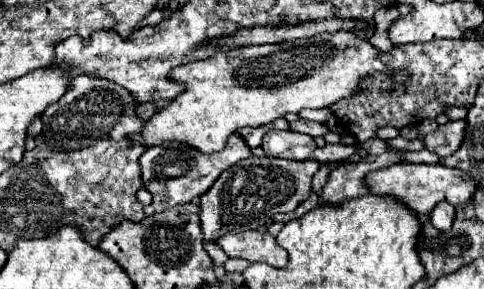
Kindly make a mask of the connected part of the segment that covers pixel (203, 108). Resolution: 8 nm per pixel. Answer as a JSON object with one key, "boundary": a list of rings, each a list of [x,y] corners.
{"boundary":[[[345,31],[323,33],[291,43],[217,51],[209,59],[173,67],[171,79],[183,83],[185,91],[177,95],[169,105],[157,109],[155,115],[145,121],[143,131],[135,135],[133,141],[143,143],[145,147],[155,147],[163,141],[177,141],[203,153],[215,153],[221,151],[227,137],[241,127],[261,127],[287,113],[299,113],[301,109],[321,109],[333,105],[339,99],[353,97],[357,91],[357,83],[373,71],[387,71],[387,67],[379,61],[379,49],[375,49],[369,41]]]}

